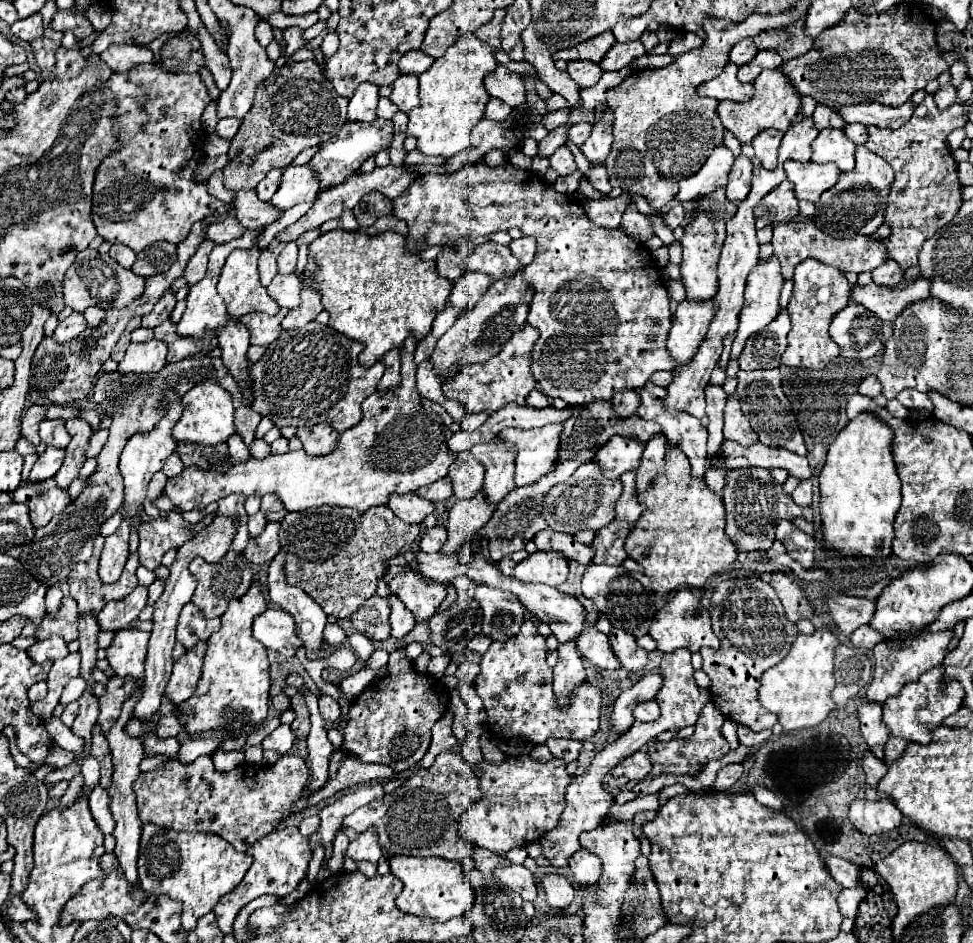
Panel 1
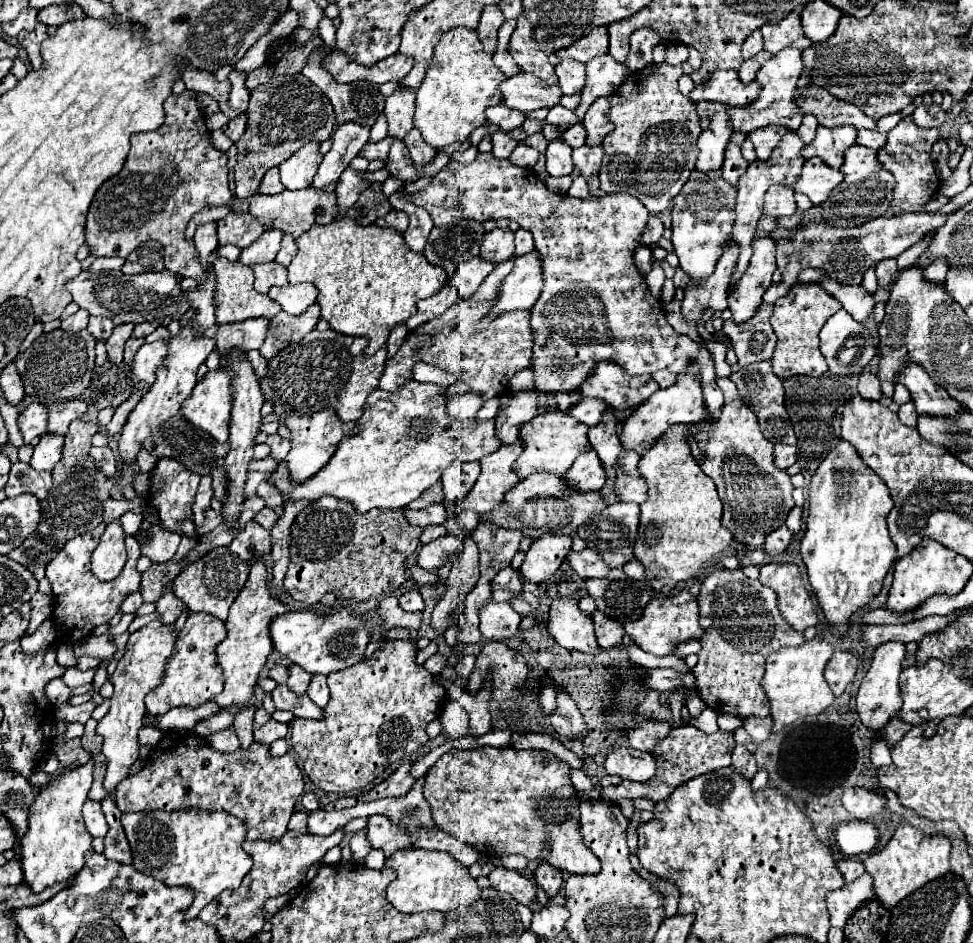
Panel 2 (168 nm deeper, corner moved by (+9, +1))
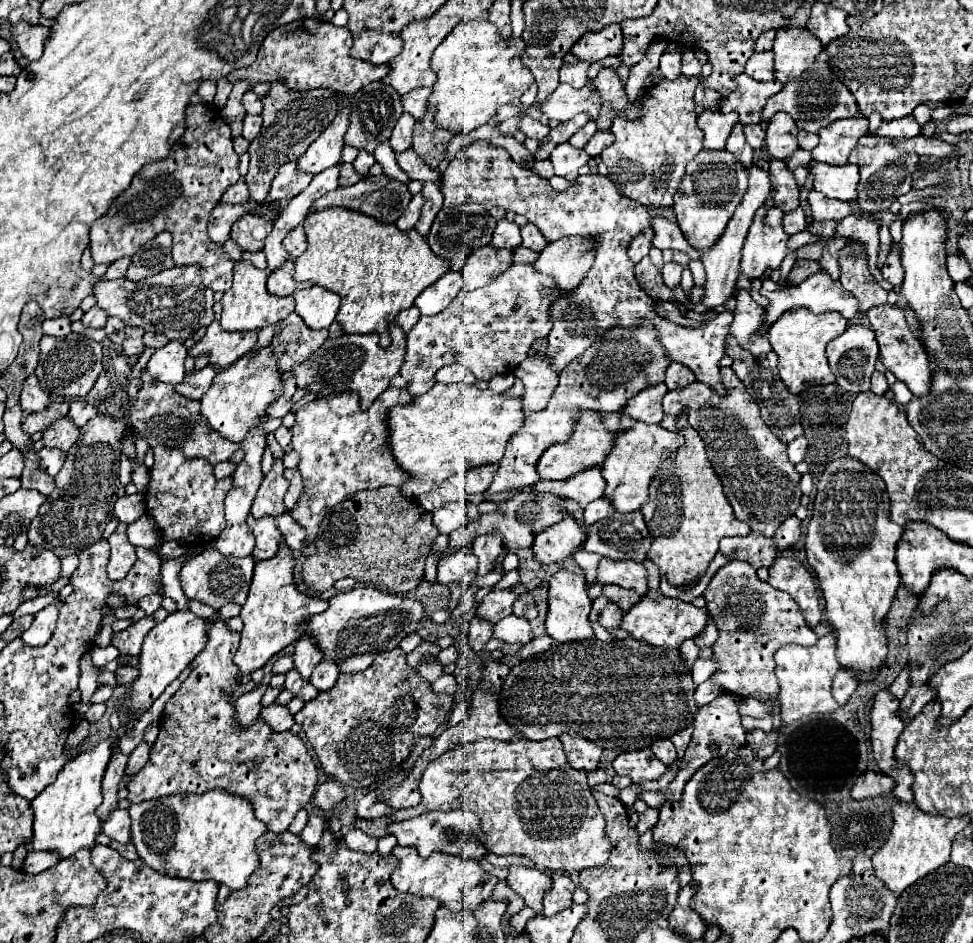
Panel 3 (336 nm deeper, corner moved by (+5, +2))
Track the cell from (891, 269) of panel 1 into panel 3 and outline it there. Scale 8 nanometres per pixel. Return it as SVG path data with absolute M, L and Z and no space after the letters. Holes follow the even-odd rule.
M893 249L889 251L881 271L883 271L883 277L889 283L893 283L895 289L901 287L901 283L903 283L903 267L901 267L901 259L899 259L899 251L893 251Z

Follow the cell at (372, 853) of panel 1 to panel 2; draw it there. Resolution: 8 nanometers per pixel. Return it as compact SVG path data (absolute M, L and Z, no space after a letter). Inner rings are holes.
M369 816L365 832L371 848L383 850L385 856L411 846L411 838L401 828L393 826L385 816Z

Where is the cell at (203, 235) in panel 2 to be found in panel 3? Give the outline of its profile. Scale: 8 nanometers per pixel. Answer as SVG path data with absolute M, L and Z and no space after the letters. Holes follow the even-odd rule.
M219 203L209 219L209 237L217 243L223 245L229 239L229 231L233 223L241 217L251 213L251 203Z

